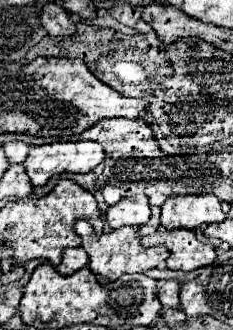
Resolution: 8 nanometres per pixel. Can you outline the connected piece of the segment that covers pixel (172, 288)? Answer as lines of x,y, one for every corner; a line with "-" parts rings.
162,279
158,281
158,299
162,301
164,307
178,309
178,293
180,293
180,283
176,279

